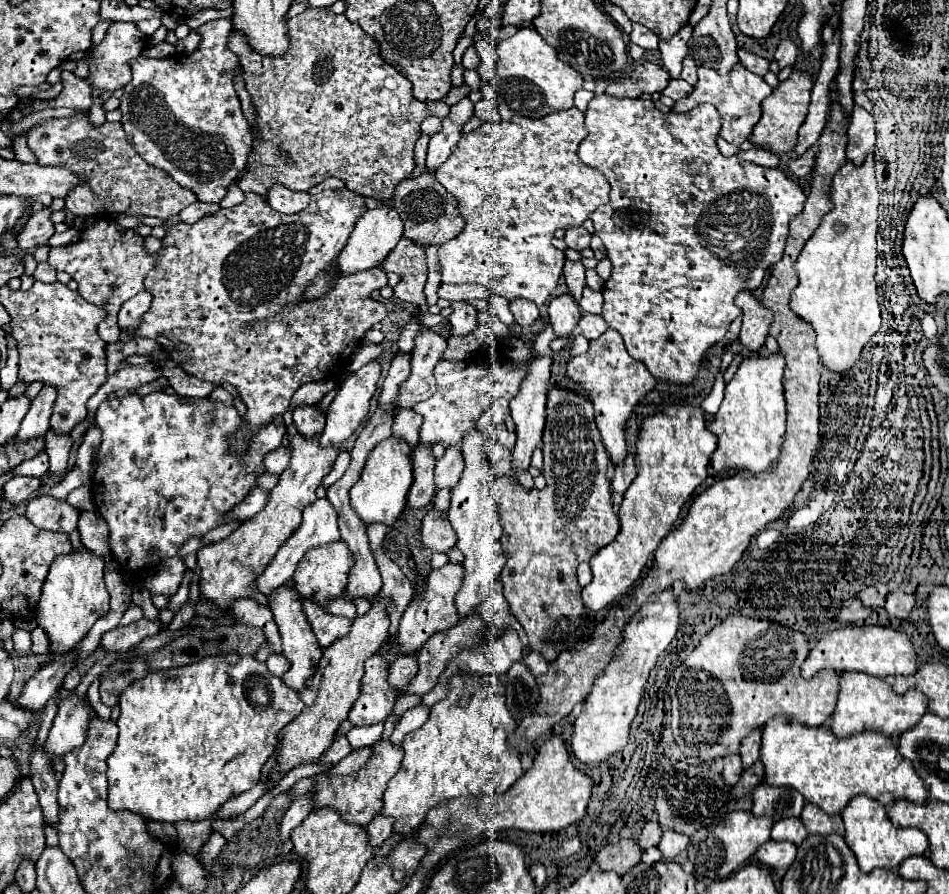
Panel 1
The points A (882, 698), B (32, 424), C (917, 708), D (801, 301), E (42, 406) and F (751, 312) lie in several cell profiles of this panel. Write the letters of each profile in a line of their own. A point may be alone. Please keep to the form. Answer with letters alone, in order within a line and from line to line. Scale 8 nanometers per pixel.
A C
B E
D
F

